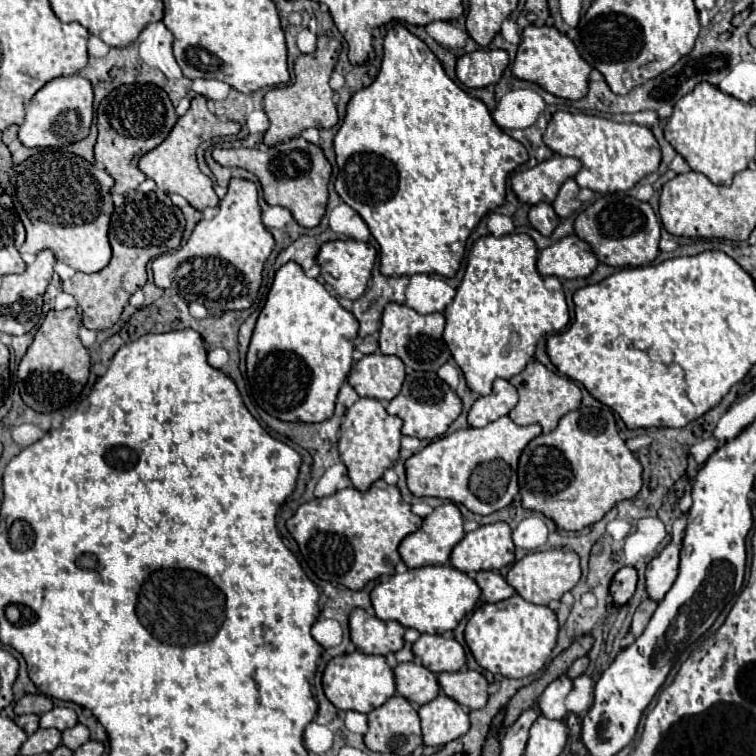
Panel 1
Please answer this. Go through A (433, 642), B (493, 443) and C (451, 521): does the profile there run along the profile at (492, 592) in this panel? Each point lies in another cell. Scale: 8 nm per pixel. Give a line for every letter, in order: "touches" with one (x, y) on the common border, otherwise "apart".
A: apart
B: apart
C: apart

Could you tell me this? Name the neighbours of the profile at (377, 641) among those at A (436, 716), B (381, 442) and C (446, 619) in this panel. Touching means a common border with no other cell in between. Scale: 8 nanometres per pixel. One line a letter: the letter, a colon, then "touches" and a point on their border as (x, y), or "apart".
A: apart
B: apart
C: touches (389, 620)

